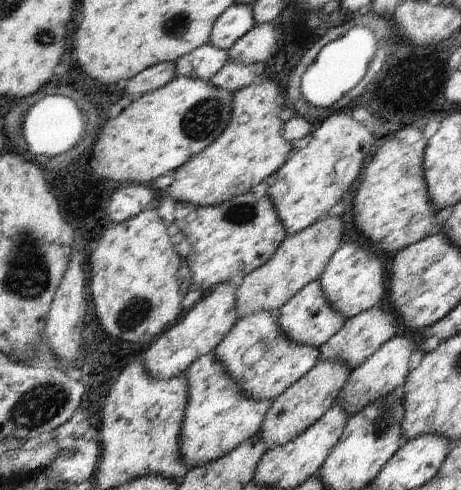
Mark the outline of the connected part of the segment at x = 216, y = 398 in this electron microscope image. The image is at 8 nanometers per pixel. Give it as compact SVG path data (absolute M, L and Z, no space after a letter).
M213 352L194 361L184 374L189 387L178 452L189 471L226 456L246 439L258 434L272 400L258 401L242 393Z

